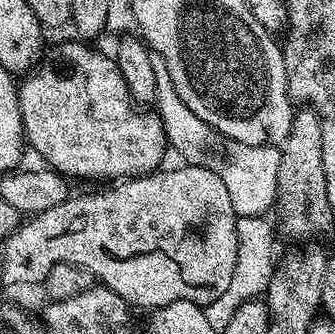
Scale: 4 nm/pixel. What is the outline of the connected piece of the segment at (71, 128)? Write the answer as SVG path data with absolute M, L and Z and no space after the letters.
M78 39L70 40L60 47L55 66L36 68L18 82L19 106L23 116L26 144L30 148L32 145L55 172L73 179L74 177L130 179L158 170L164 164L163 152L168 152L169 149L164 118L154 117L151 113L138 113L135 110L136 102L127 89L123 71L114 56L106 57L101 50L91 49L95 47L90 44Z

